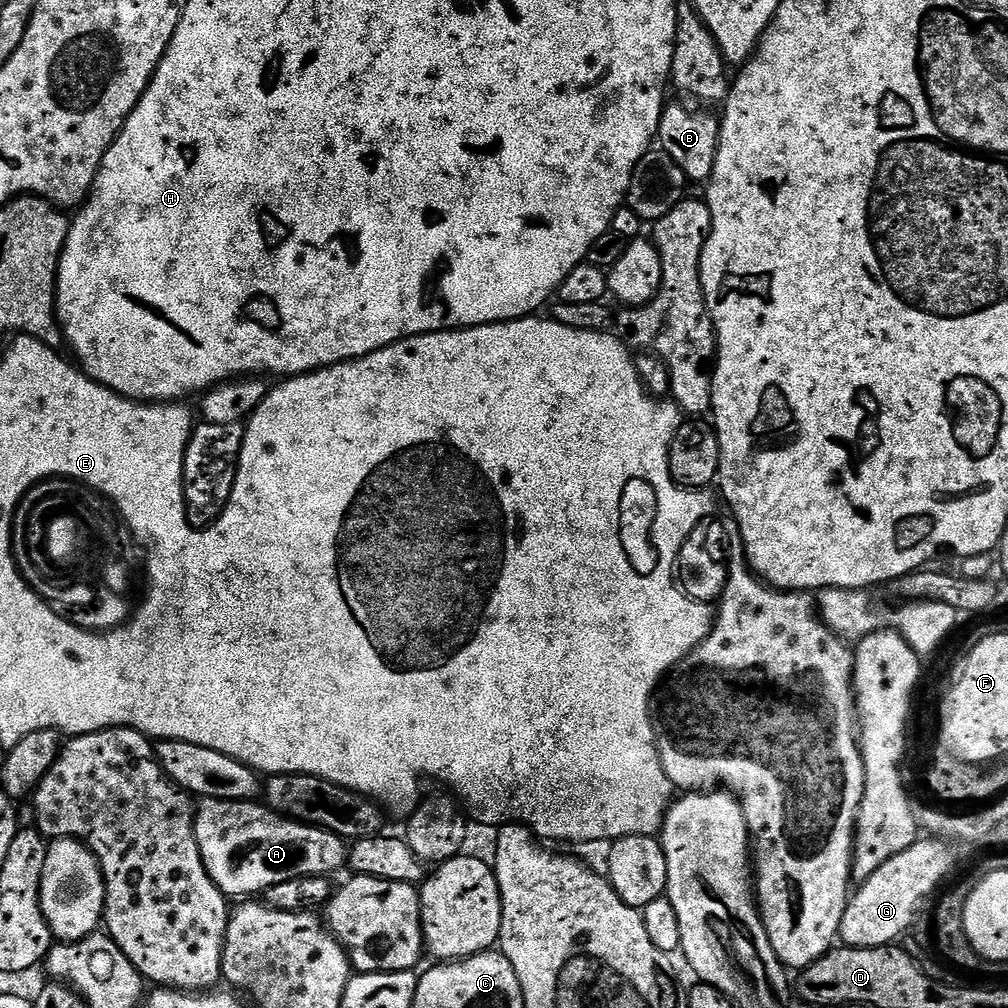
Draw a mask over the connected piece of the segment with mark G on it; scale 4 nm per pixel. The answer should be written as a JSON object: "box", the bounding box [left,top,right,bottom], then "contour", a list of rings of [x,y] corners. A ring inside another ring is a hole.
{"box":[839,838,956,948],"contour":[[[920,838],[914,846],[902,850],[902,854],[894,854],[890,862],[878,866],[878,870],[851,893],[839,939],[850,948],[882,948],[899,941],[896,939],[911,926],[920,900],[926,899],[951,874],[956,856],[947,847],[951,848],[943,839]]]}

